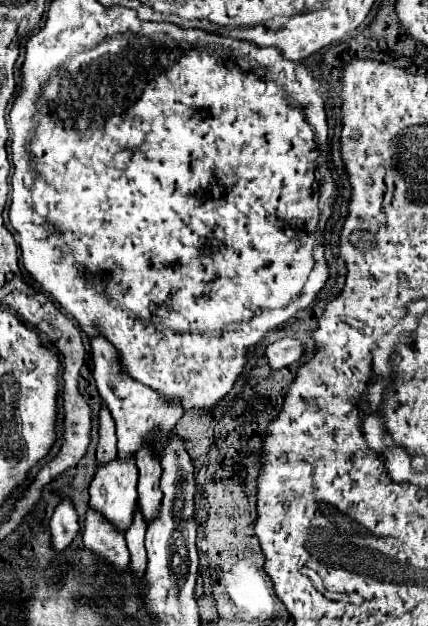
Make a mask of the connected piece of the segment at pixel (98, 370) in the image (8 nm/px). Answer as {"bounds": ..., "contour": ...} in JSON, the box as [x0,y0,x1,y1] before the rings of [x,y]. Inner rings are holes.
{"bounds":[91,336,183,460],"contour":[[[97,336],[91,340],[91,352],[93,352],[93,374],[97,380],[97,390],[103,400],[103,404],[109,408],[115,426],[117,426],[117,458],[129,460],[135,458],[137,450],[141,450],[145,444],[151,448],[151,454],[155,458],[161,456],[161,450],[165,446],[165,440],[171,432],[171,428],[177,424],[177,420],[183,416],[181,408],[169,408],[165,400],[157,400],[157,392],[151,392],[151,388],[145,388],[143,384],[137,384],[135,380],[129,380],[121,368],[119,358],[113,346]]]}

